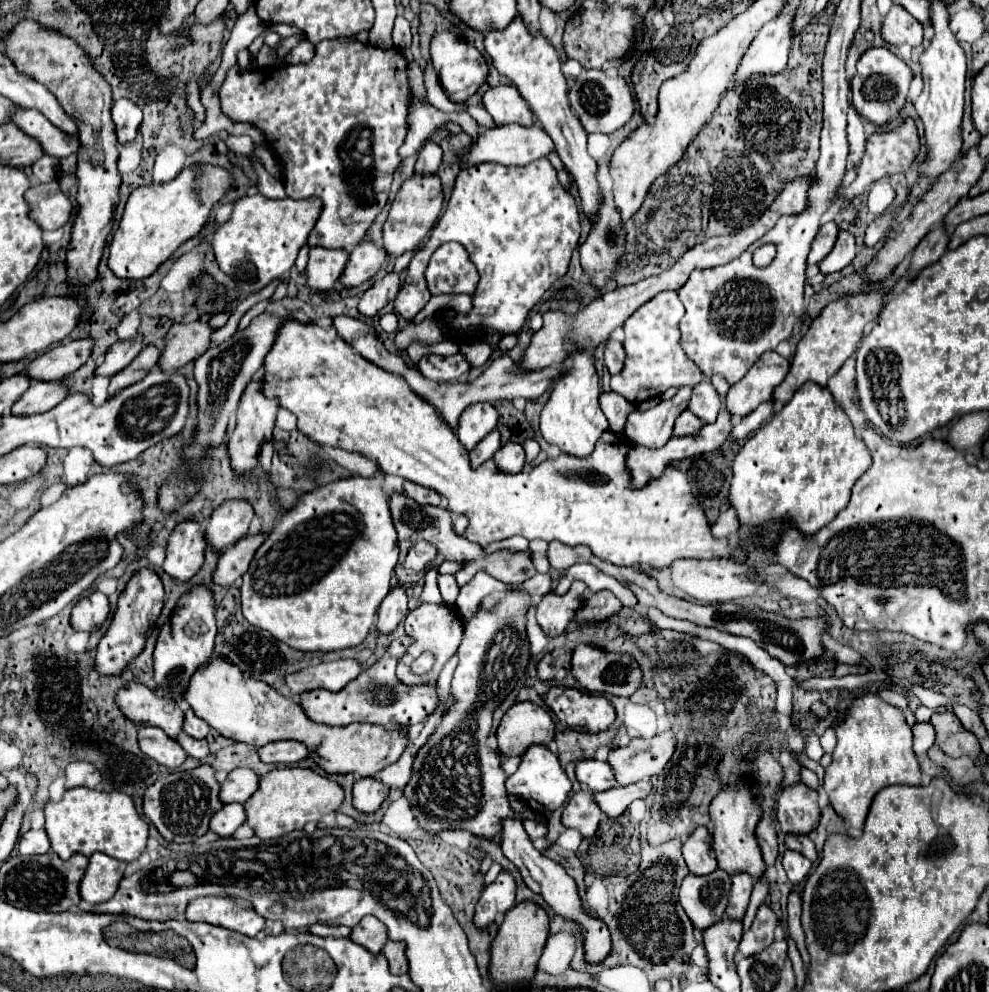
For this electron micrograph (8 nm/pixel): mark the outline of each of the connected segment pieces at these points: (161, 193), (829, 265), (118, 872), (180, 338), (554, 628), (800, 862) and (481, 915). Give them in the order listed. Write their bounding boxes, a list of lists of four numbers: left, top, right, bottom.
[[108,166,232,280],[820,232,856,274],[80,854,126,904],[158,322,212,372],[536,580,586,638],[782,850,812,884],[474,872,516,928]]

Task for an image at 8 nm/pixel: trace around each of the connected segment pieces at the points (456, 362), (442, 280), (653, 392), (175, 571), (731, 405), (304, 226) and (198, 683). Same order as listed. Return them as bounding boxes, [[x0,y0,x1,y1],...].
[[418,352,470,382],[424,244,478,296],[612,292,702,404],[164,520,206,582],[726,352,790,416],[212,194,322,294],[184,658,406,776]]

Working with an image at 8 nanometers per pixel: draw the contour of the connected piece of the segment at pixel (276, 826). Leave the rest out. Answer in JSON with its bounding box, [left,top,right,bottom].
[246,768,344,840]

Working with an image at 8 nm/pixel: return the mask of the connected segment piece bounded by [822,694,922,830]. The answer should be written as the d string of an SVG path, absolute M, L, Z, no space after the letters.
M866 694L856 698L848 708L846 718L836 726L836 736L838 746L832 754L832 764L826 768L822 786L834 812L852 828L862 830L870 802L882 788L892 784L922 784L918 760L912 750L912 730L902 712L880 696Z

